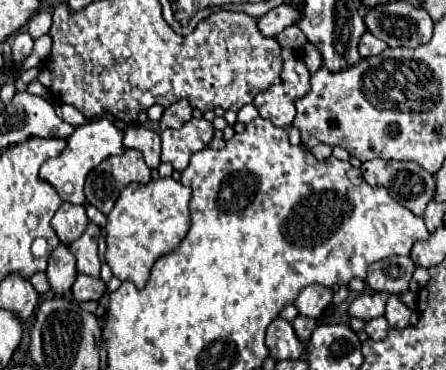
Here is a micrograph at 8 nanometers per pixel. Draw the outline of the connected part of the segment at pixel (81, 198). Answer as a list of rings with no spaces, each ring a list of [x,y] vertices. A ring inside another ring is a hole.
[[[101,117],[99,121],[91,121],[87,125],[81,125],[75,129],[75,133],[67,139],[67,147],[65,151],[55,157],[55,159],[49,159],[41,165],[41,179],[49,181],[57,193],[61,195],[63,201],[71,201],[71,203],[77,203],[77,205],[83,205],[85,203],[85,195],[83,195],[83,183],[85,183],[85,177],[89,175],[89,171],[93,171],[103,159],[111,157],[111,155],[121,155],[125,153],[125,145],[123,145],[123,135],[125,131],[119,129],[113,121],[109,121],[107,117]],[[65,183],[71,183],[73,185],[73,193],[65,193],[63,187]]]

